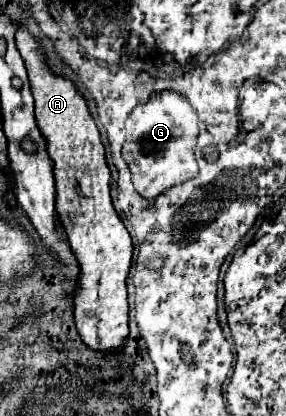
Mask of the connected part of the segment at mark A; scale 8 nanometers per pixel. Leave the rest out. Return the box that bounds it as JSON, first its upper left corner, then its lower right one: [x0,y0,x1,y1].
[16,28,132,354]

